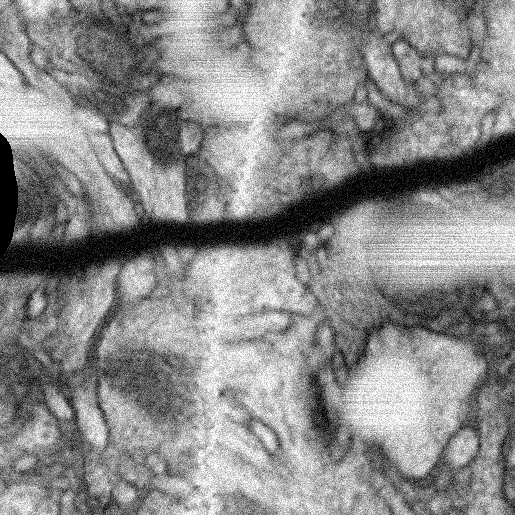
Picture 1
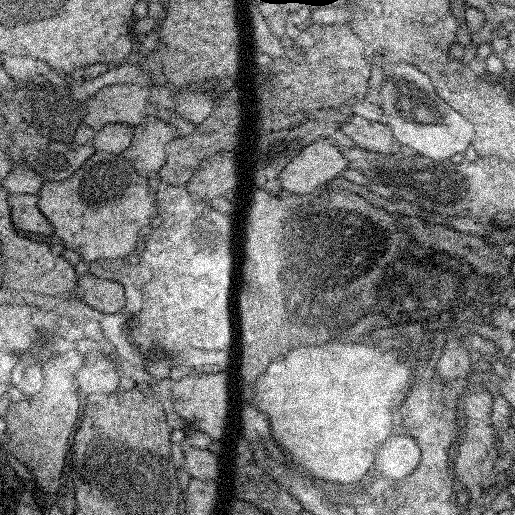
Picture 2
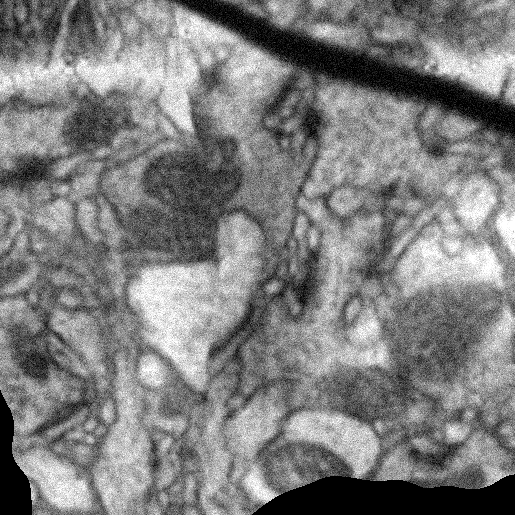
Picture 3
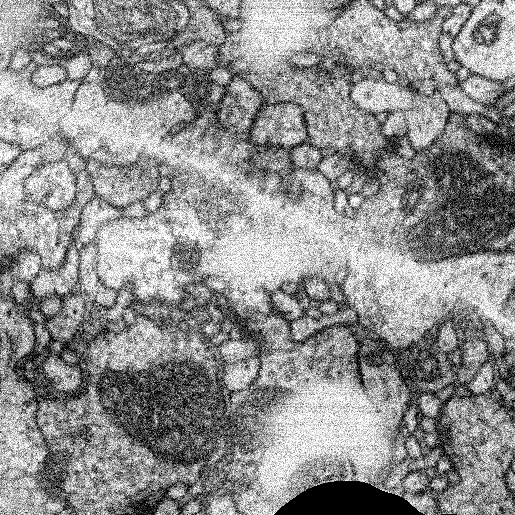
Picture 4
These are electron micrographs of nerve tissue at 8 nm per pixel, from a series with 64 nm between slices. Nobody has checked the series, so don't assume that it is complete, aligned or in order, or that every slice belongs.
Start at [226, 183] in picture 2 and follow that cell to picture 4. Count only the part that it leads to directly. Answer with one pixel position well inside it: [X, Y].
[280, 125]

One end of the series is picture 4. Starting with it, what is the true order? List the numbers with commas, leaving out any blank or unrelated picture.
4, 3, 1, 2

